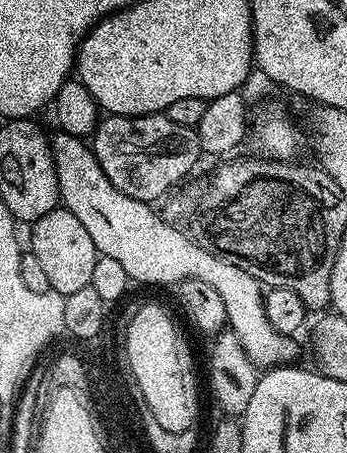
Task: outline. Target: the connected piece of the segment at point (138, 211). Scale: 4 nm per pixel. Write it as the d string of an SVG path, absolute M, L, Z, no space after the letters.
M61 131L55 134L52 137L52 152L61 204L69 213L76 215L80 223L84 223L84 231L88 231L101 256L116 259L131 282L174 287L179 281L192 277L208 283L208 287L216 287L220 299L224 299L229 320L242 339L244 351L255 365L281 367L295 360L295 338L277 333L268 323L262 306L264 289L257 279L209 248L201 249L196 242L189 241L180 230L173 229L178 227L169 220L163 219L155 210L154 214L147 202L116 191L95 159L93 148L83 138Z

